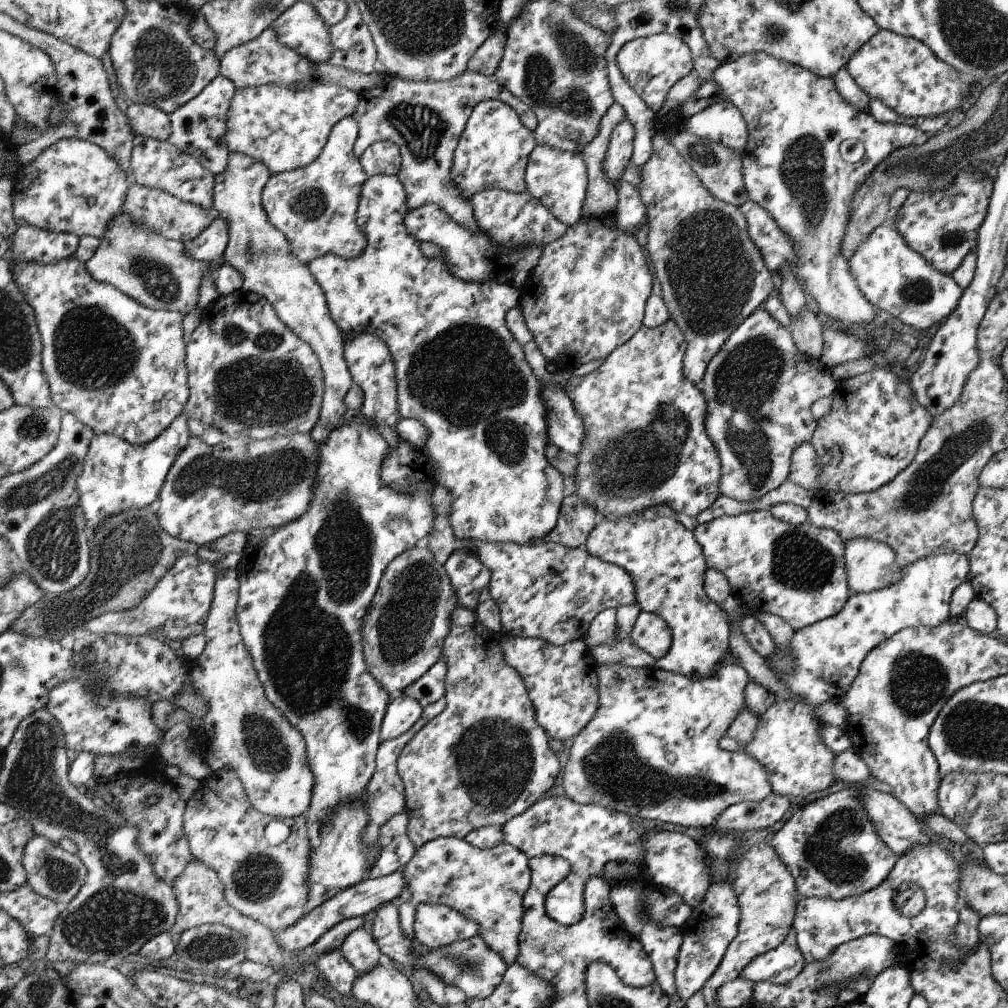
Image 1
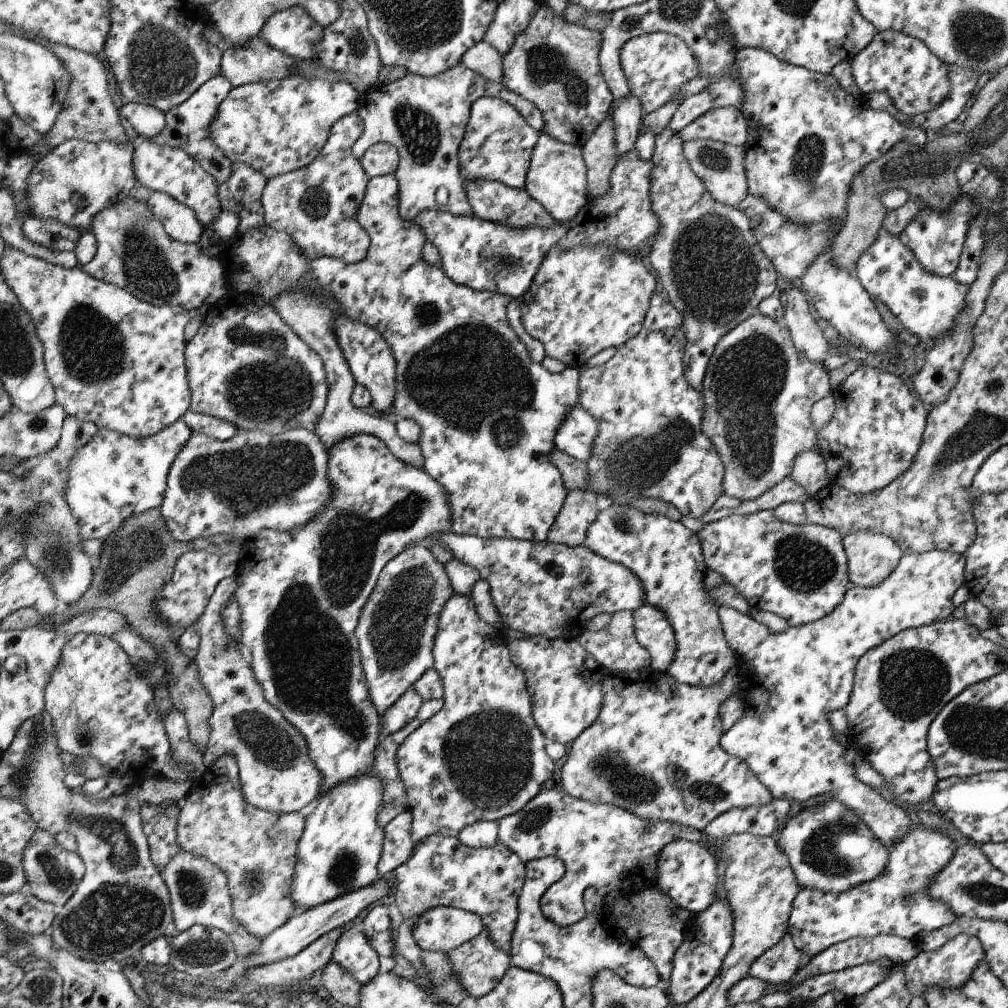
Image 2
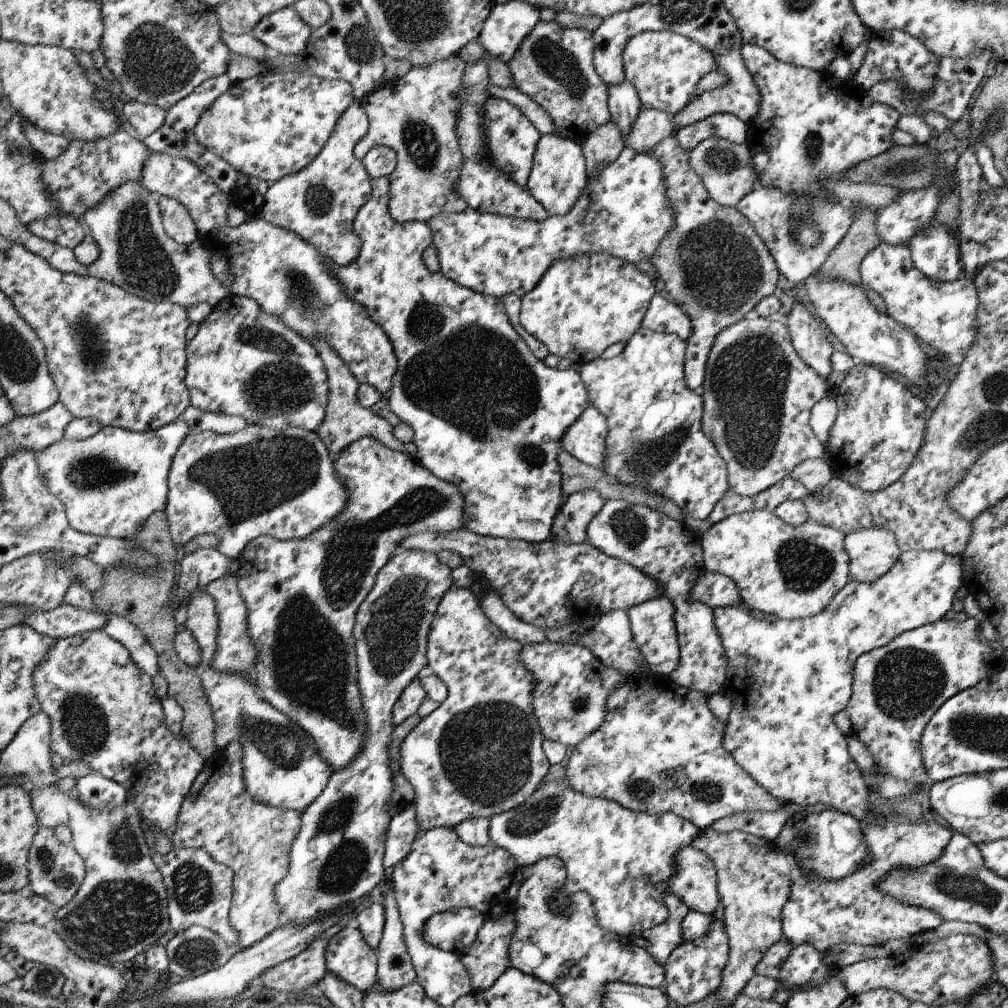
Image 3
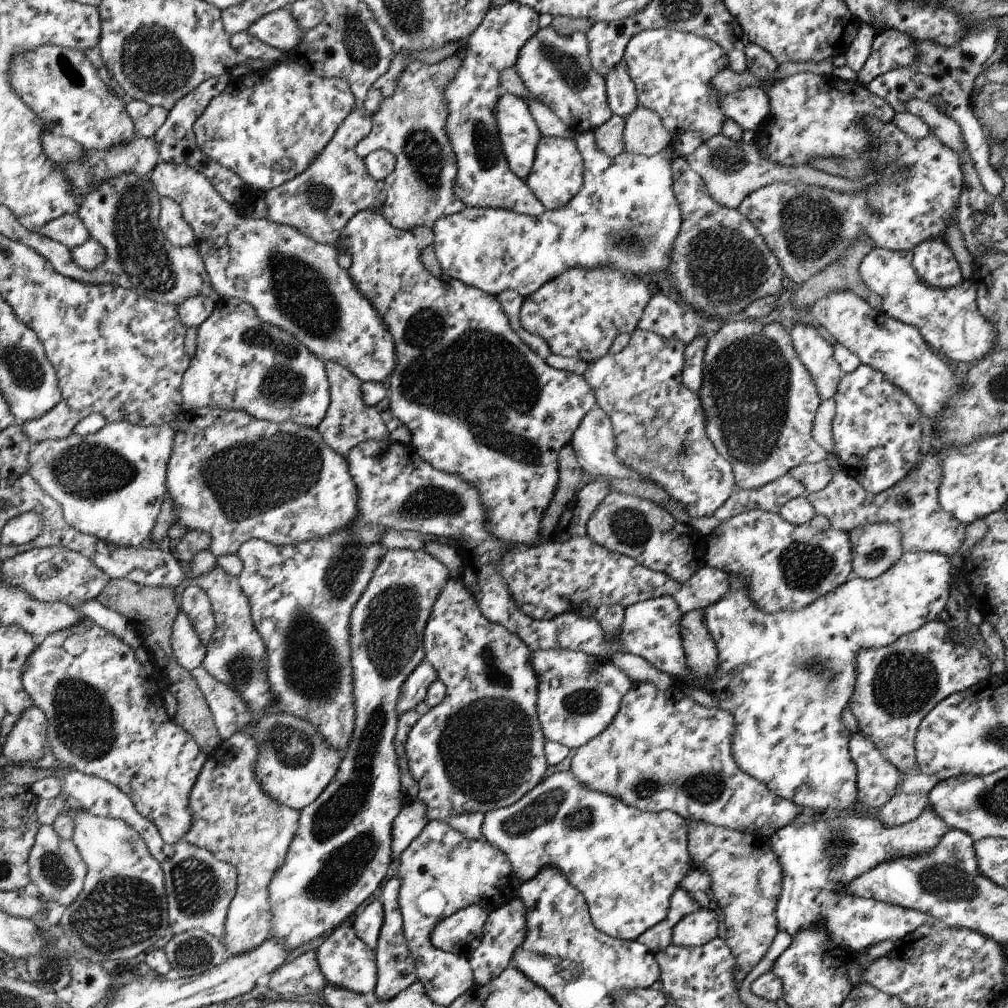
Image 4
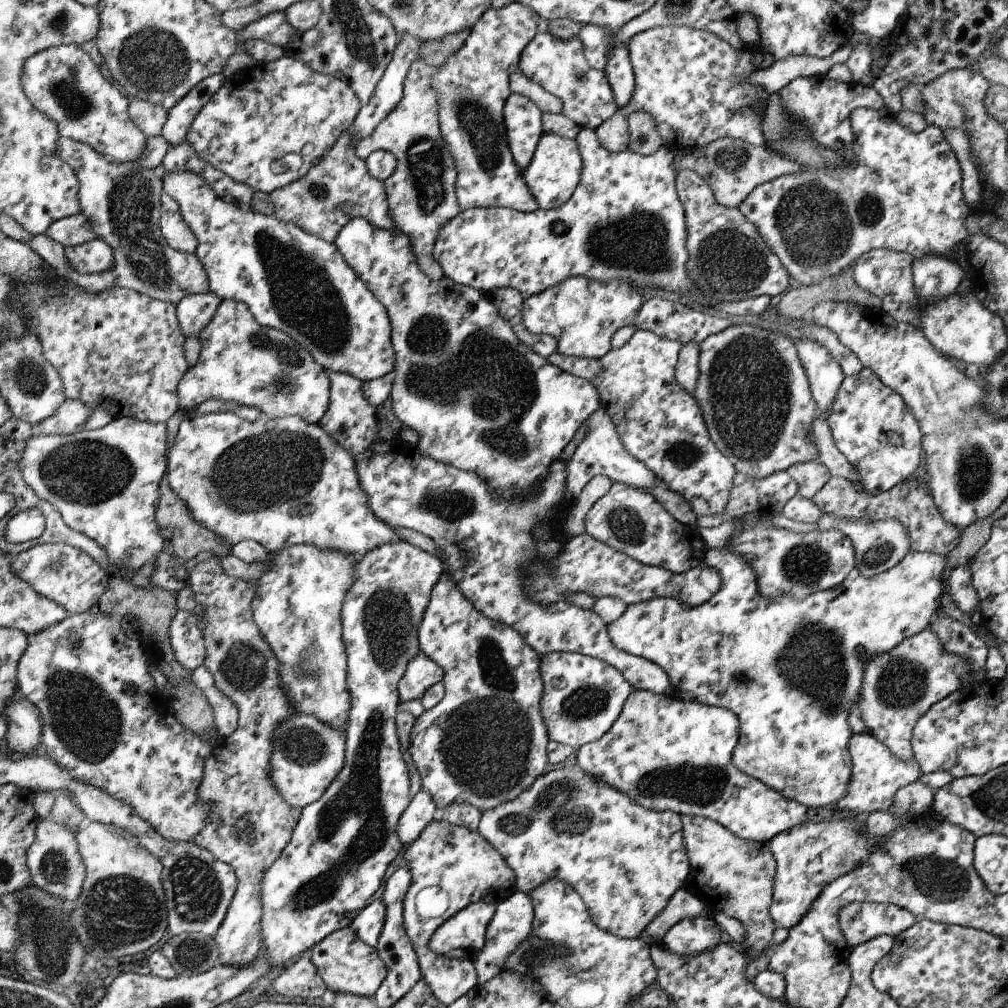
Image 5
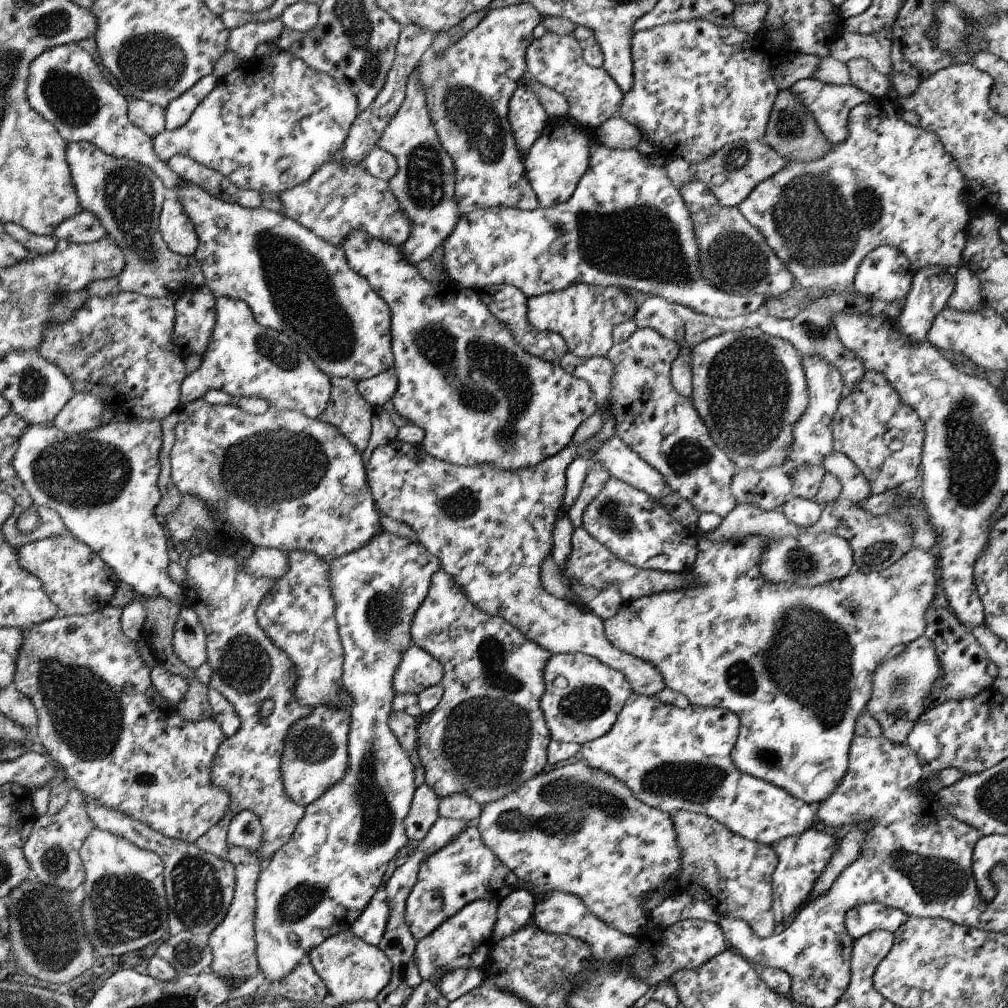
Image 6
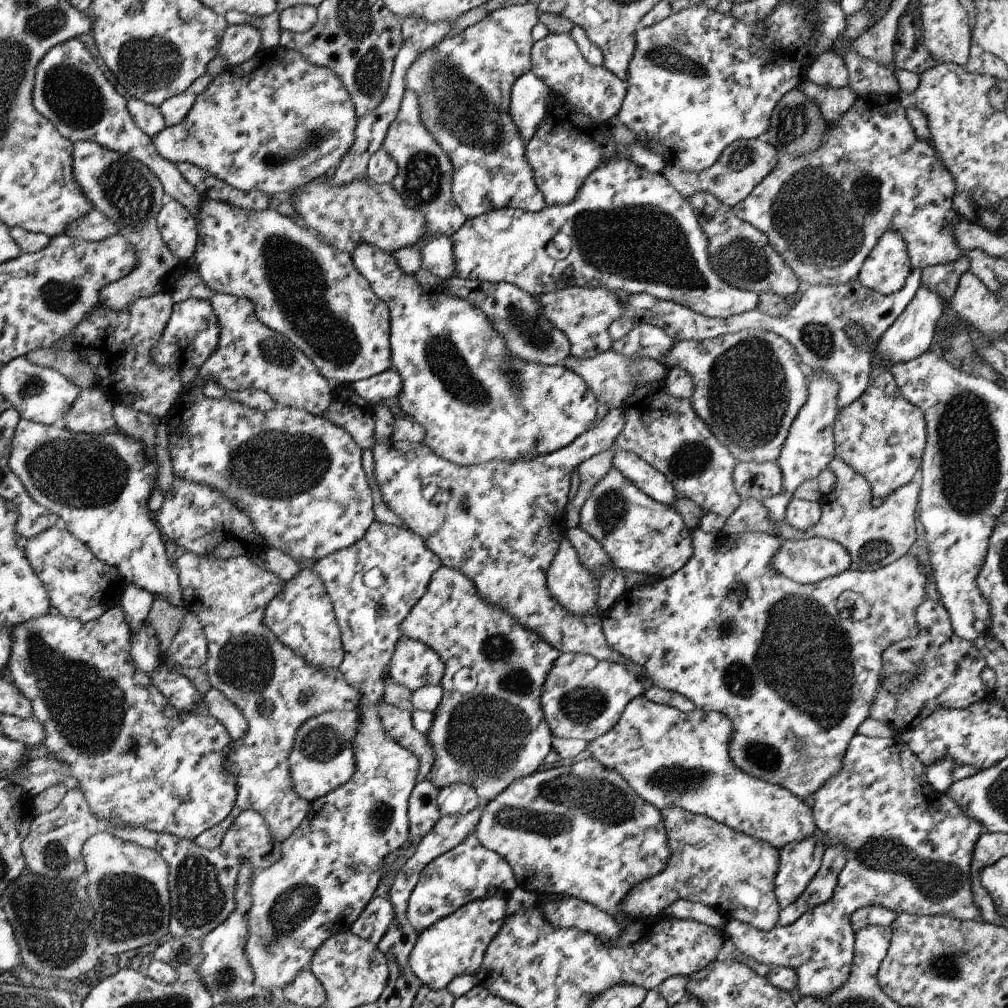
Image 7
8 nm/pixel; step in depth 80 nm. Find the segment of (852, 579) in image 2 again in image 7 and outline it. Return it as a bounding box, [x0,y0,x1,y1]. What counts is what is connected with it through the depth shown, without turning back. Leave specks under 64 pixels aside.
[807,456,919,571]

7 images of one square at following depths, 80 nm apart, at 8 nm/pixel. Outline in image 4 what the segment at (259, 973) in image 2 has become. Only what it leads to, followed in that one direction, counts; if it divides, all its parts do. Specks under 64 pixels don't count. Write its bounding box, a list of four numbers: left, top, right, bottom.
[267,950,326,996]

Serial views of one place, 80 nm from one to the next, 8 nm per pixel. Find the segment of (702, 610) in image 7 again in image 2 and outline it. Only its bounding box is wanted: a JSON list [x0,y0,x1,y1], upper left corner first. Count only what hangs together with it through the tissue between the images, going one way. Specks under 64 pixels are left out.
[632,549,963,847]

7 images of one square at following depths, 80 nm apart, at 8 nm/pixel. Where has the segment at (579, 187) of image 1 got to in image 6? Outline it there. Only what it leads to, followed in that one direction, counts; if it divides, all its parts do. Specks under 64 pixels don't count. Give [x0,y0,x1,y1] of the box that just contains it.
[523,115,597,208]

